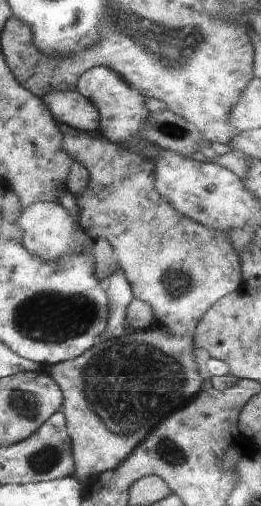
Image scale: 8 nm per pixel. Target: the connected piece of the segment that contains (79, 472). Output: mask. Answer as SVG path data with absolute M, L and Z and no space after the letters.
M57 123L58 130L62 132L62 146L64 150L68 152L74 161L78 164L84 164L88 168L88 174L90 174L90 182L88 182L88 190L80 196L80 198L75 198L78 210L80 210L80 222L84 218L84 226L90 226L88 228L88 234L90 234L90 239L93 241L107 240L112 246L114 252L115 260L119 267L124 270L126 278L128 278L128 284L132 288L132 294L134 298L142 300L142 302L148 302L148 306L152 308L154 312L154 324L152 328L146 328L146 330L138 330L134 332L123 335L120 337L107 337L102 339L100 342L96 343L92 348L89 348L86 352L83 352L78 358L74 358L67 362L62 362L62 364L56 363L56 366L52 366L48 372L50 376L56 381L56 384L60 387L63 392L63 406L62 411L66 418L67 432L72 440L73 444L73 458L74 458L74 478L80 480L83 483L89 483L92 478L96 478L99 474L104 474L104 472L116 468L121 462L124 462L128 458L129 454L142 442L149 432L152 432L160 422L162 418L167 418L170 412L174 412L176 408L182 408L186 405L186 400L193 399L197 392L200 391L200 386L202 386L204 373L203 368L194 359L194 332L196 330L197 324L203 317L203 314L215 303L220 300L223 296L228 293L234 292L234 290L243 286L243 278L240 272L240 258L239 254L236 254L232 242L230 242L230 236L228 232L220 232L220 230L212 230L207 226L202 226L199 222L194 222L190 218L186 218L184 214L180 214L164 196L160 196L154 188L154 166L150 160L146 160L144 156L140 154L132 154L133 151L129 151L128 148L124 150L123 146L118 146L117 143L113 143L106 139L102 131L99 129L92 132L79 132L72 130L71 126Z

